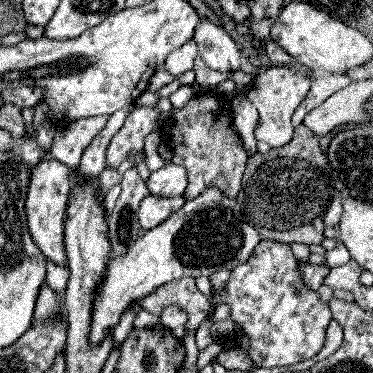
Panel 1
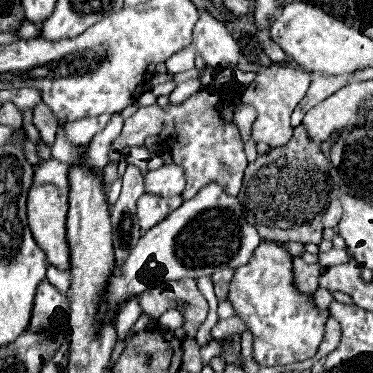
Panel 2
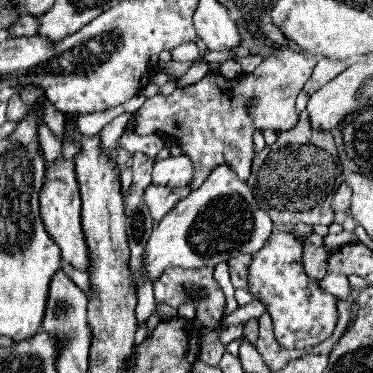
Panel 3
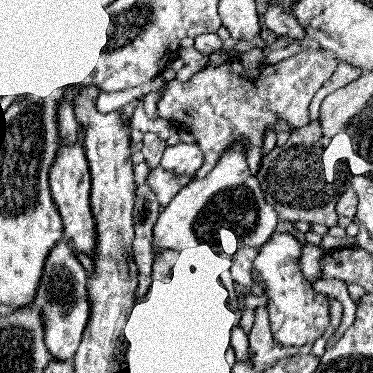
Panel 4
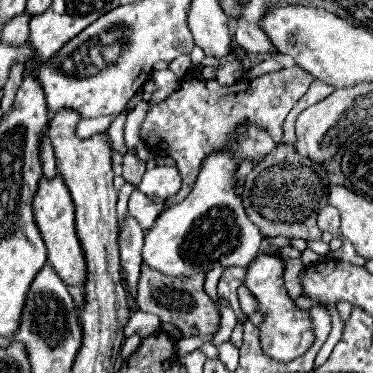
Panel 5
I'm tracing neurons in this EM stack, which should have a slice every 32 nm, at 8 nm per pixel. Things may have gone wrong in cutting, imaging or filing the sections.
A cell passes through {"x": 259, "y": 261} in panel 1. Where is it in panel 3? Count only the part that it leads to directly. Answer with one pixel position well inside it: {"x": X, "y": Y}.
{"x": 304, "y": 316}

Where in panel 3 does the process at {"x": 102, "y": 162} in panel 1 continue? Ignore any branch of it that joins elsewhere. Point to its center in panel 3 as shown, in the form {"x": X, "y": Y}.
{"x": 110, "y": 137}

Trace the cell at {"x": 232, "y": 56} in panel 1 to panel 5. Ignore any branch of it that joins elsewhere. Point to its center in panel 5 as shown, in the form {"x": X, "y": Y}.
{"x": 209, "y": 27}

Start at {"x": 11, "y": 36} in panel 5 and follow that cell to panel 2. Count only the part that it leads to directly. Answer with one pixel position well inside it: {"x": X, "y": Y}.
{"x": 27, "y": 31}

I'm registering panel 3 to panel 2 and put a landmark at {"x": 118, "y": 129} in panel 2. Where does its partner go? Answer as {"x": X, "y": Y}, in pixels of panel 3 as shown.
{"x": 125, "y": 121}

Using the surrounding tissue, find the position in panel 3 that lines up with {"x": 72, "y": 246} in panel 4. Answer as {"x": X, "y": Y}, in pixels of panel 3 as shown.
{"x": 71, "y": 270}

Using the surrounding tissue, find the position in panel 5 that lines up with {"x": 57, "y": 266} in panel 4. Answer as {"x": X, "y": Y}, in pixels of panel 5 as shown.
{"x": 43, "y": 295}

